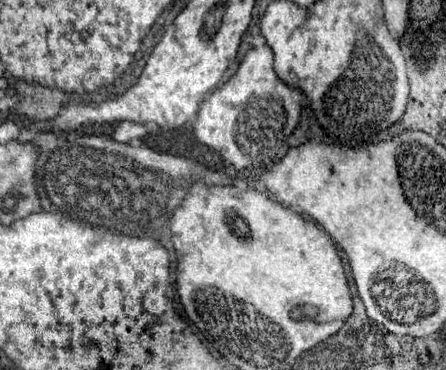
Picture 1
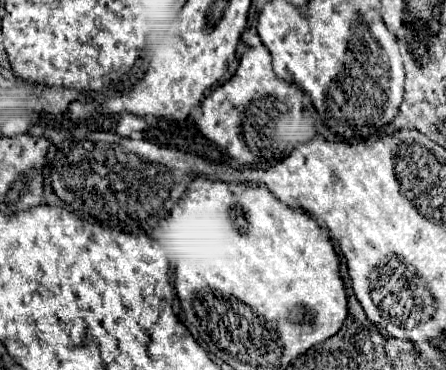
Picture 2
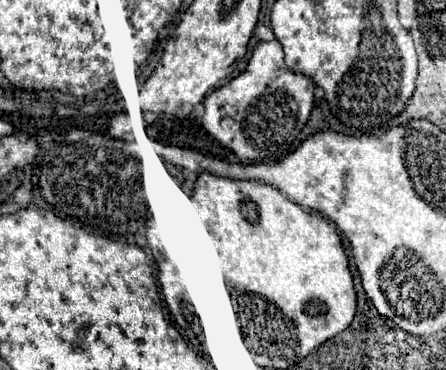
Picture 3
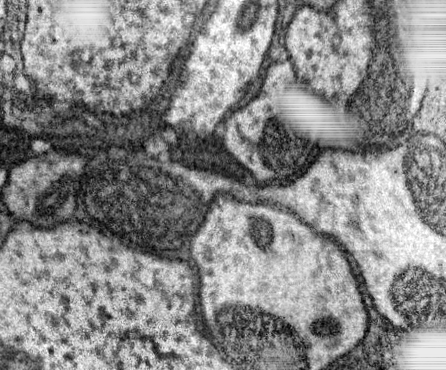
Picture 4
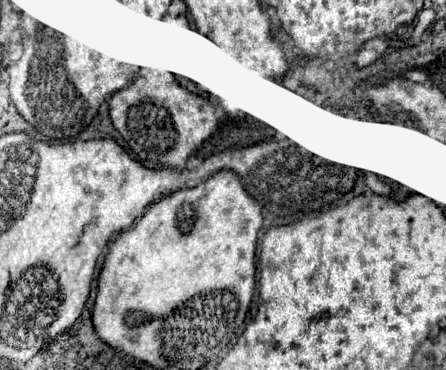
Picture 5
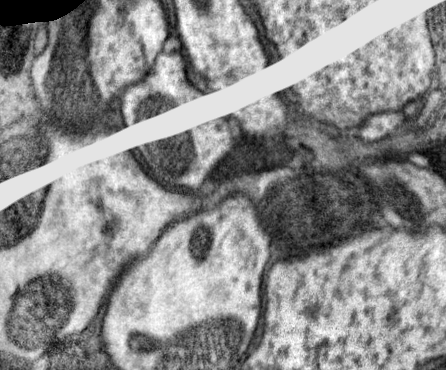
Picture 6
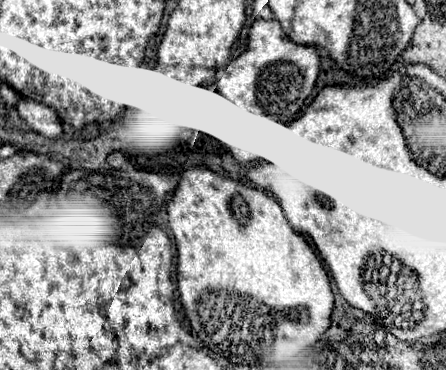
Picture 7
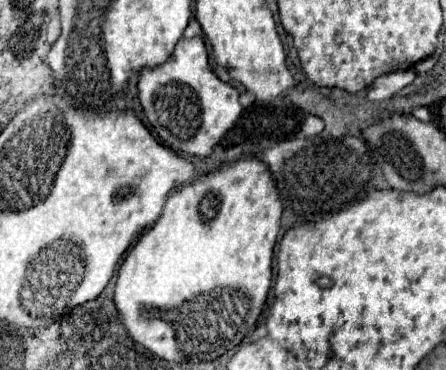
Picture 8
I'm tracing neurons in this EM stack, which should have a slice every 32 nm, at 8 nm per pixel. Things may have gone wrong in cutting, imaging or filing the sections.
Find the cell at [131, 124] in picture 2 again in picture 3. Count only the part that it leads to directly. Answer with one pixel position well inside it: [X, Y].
[123, 124]

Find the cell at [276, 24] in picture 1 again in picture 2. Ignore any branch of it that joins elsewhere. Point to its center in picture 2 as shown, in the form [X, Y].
[335, 48]

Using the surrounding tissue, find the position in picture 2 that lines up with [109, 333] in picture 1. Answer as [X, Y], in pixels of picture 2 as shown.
[110, 333]

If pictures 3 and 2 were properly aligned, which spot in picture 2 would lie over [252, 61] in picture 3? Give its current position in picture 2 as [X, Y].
[242, 65]

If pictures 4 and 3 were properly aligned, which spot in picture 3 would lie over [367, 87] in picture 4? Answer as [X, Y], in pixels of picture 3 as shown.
[357, 67]

